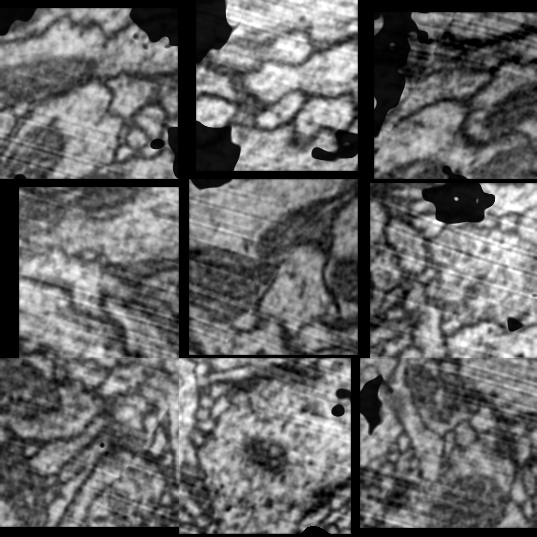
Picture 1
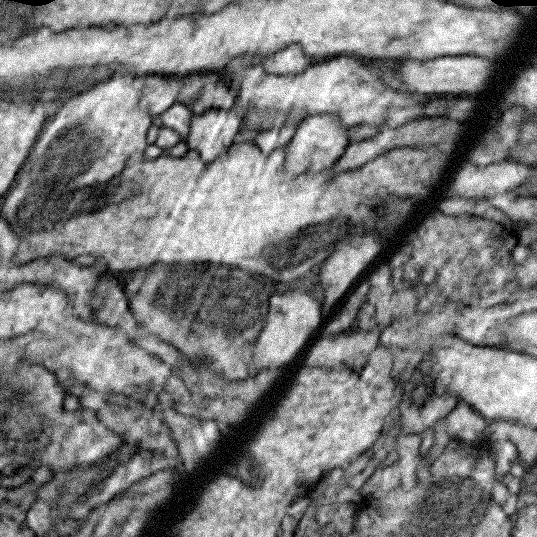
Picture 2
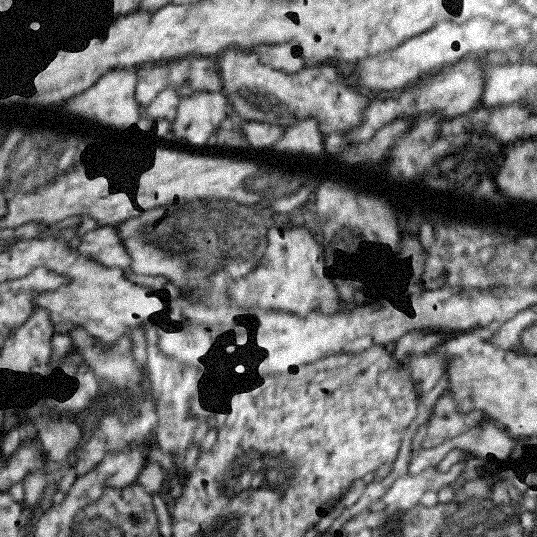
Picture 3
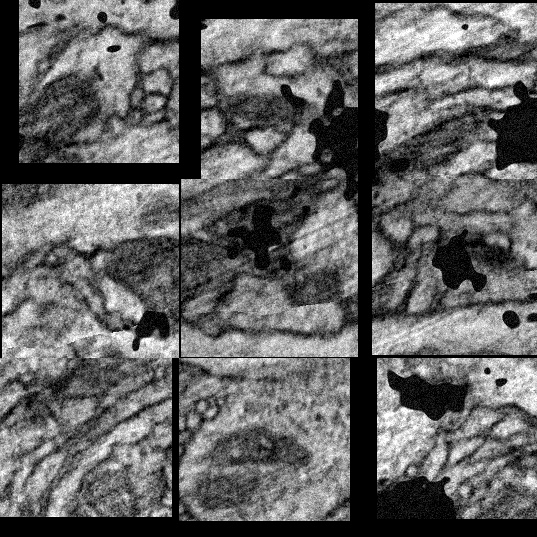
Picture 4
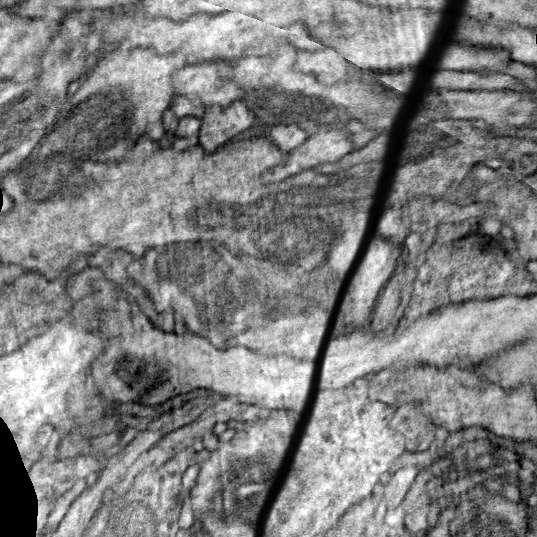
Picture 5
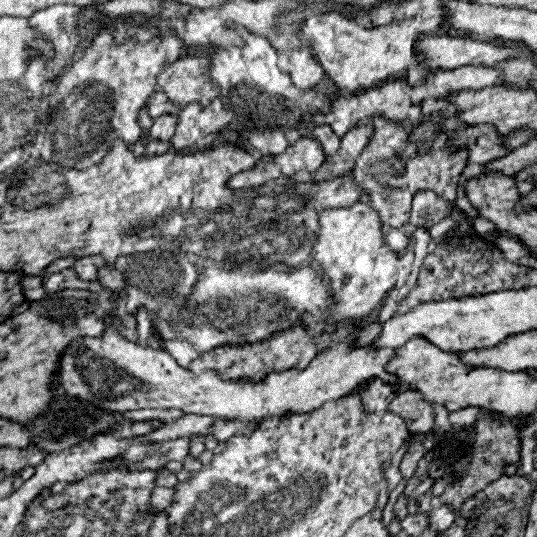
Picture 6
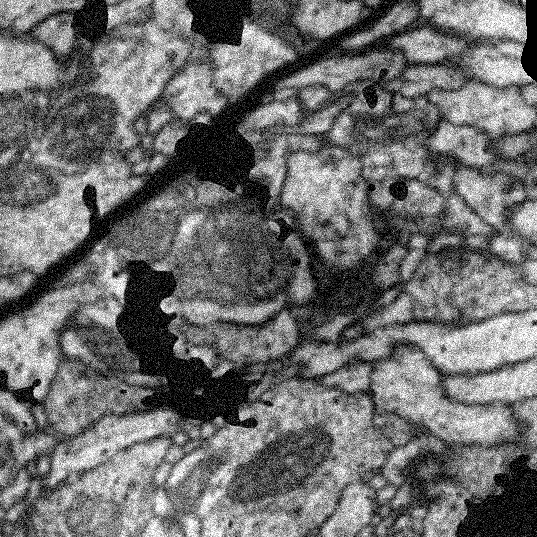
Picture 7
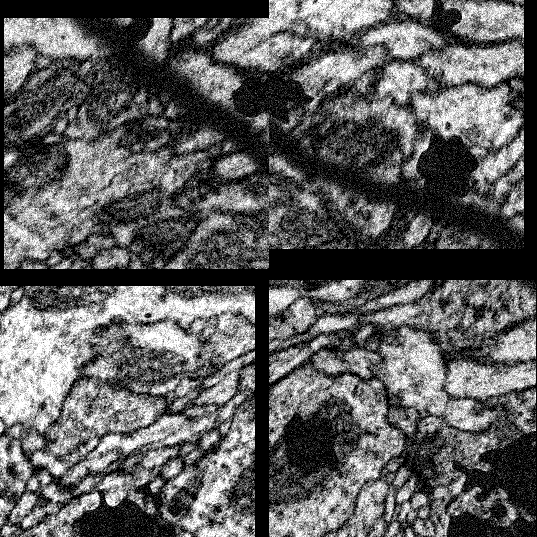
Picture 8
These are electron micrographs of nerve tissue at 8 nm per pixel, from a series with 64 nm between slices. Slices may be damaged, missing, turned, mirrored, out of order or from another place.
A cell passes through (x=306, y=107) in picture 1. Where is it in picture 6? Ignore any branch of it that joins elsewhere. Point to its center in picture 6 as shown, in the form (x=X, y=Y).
(x=308, y=156)

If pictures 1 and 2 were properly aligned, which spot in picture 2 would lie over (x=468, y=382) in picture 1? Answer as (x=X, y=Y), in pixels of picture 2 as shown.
(x=446, y=377)

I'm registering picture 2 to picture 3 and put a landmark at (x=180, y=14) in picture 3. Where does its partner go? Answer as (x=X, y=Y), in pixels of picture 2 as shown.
(x=190, y=30)

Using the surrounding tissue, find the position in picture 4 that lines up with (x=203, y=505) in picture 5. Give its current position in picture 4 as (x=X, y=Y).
(x=188, y=488)

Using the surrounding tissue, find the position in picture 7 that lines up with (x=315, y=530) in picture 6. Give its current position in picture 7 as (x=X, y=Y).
(x=306, y=492)

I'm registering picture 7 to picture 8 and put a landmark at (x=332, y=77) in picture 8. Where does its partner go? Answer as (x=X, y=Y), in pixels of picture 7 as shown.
(x=351, y=75)

